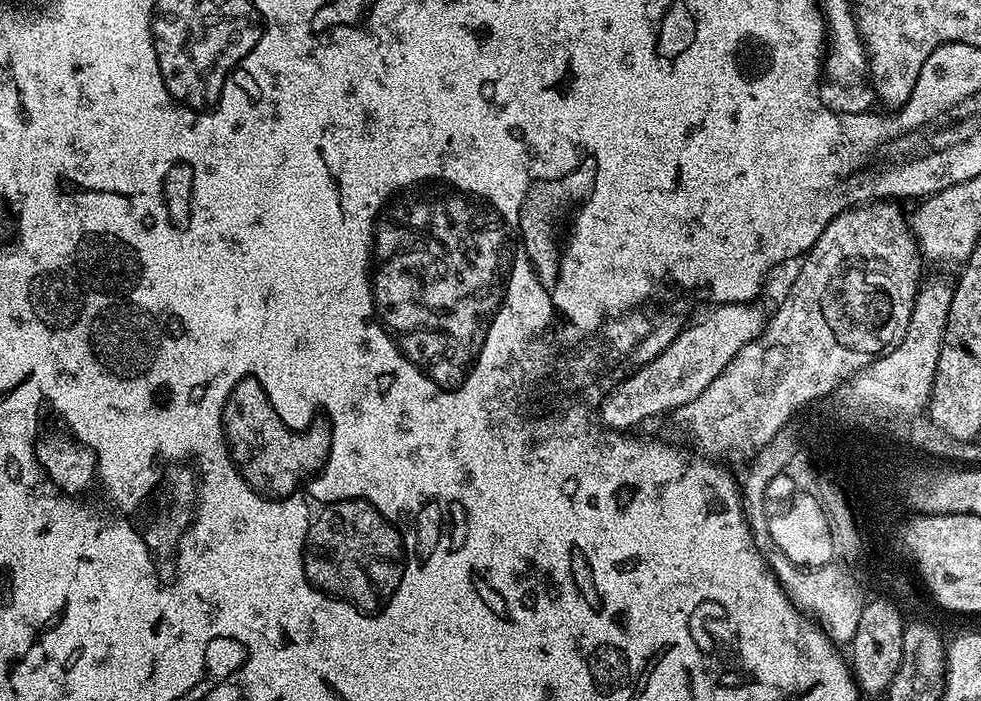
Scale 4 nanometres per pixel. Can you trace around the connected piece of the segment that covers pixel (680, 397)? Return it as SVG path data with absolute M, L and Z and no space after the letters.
M749 302L747 304L722 304L711 309L705 320L700 320L697 324L692 324L689 328L681 327L677 331L676 337L671 340L666 347L644 367L636 369L627 378L620 381L611 392L604 398L604 403L600 406L598 413L601 421L607 428L617 430L632 430L635 424L640 424L643 420L648 420L651 416L656 416L659 412L671 414L676 408L680 408L686 402L698 398L714 378L725 368L729 362L752 340L755 340L766 325L766 312L759 308L759 303Z

